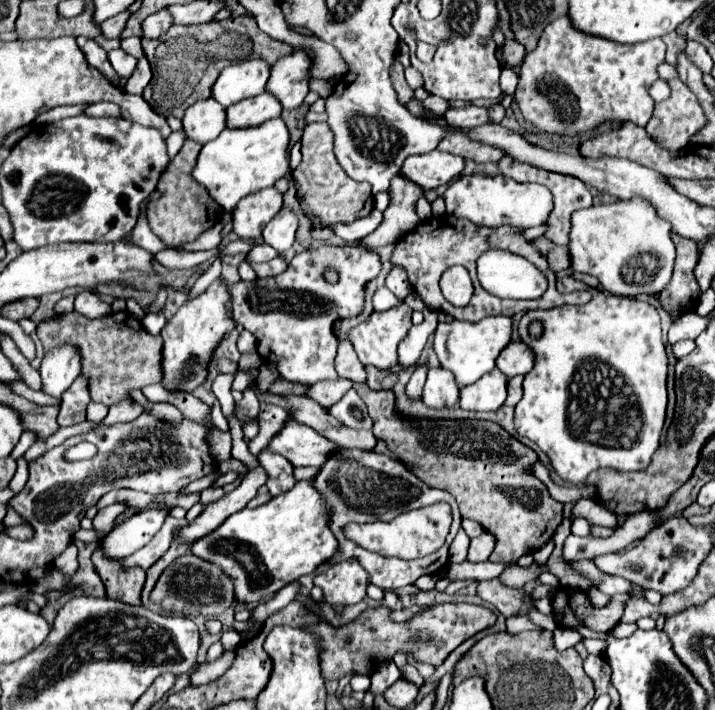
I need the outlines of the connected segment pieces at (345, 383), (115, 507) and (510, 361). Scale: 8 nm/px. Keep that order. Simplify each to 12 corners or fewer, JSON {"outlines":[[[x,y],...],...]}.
{"outlines":[[[346,378],[316,382],[304,396],[330,408],[352,382]],[[124,502],[110,504],[94,516],[94,528],[102,534],[112,528]],[[510,342],[496,360],[506,378],[528,374],[534,352]]]}

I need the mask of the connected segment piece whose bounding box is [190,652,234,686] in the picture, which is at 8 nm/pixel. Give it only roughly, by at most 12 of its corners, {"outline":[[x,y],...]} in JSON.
{"outline":[[234,652],[198,666],[190,674],[190,686],[216,680],[232,664]]}

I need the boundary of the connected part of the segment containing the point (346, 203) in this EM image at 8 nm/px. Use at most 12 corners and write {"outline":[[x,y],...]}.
{"outline":[[326,122],[306,124],[292,172],[310,222],[350,224],[372,186],[340,168]]}

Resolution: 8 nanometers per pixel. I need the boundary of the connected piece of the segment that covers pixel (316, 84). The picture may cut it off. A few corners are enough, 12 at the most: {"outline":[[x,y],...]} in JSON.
{"outline":[[310,80],[310,90],[320,98],[332,94],[332,84],[326,80]]}

